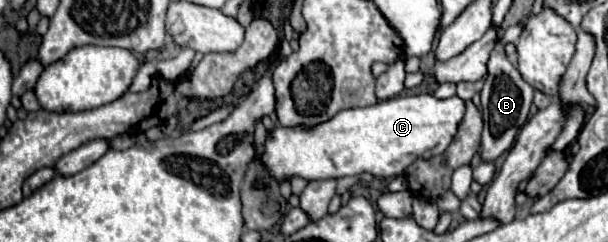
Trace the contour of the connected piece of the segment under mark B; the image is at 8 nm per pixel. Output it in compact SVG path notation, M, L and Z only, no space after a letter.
M497 45L489 59L489 77L481 89L481 113L483 113L483 141L479 157L483 163L491 163L497 157L501 157L505 151L513 147L513 141L525 125L531 105L533 105L533 93L535 89L521 77L521 73L507 61L503 45Z

